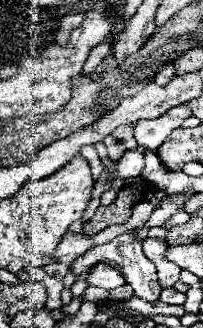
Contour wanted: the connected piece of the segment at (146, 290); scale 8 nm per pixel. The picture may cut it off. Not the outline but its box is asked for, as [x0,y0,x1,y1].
[71,231,161,303]

